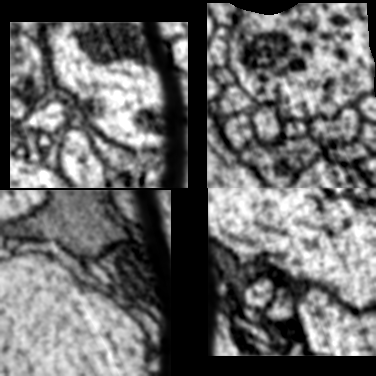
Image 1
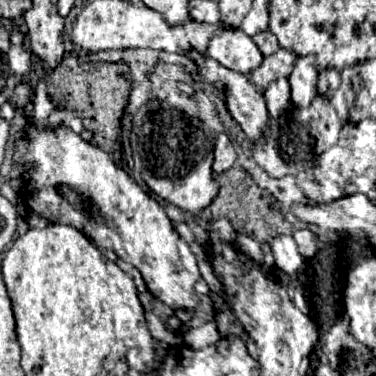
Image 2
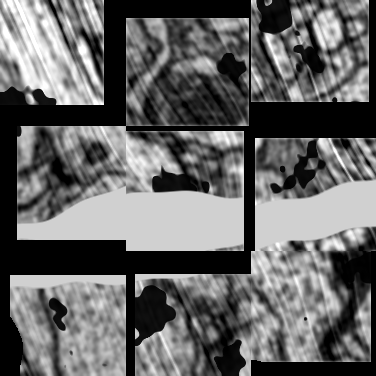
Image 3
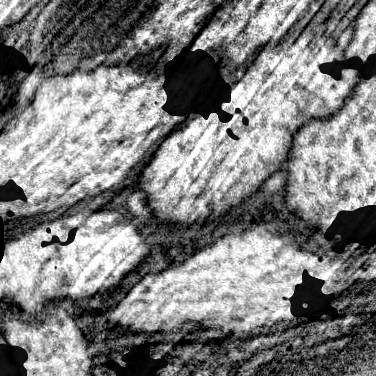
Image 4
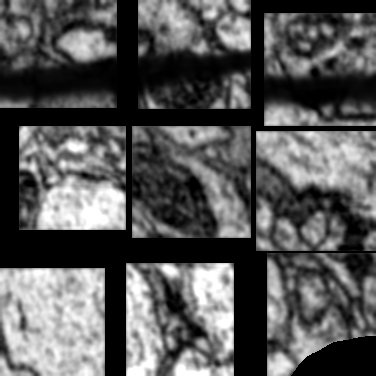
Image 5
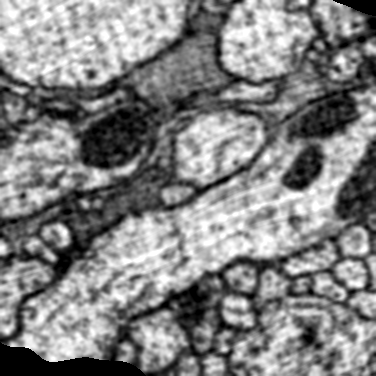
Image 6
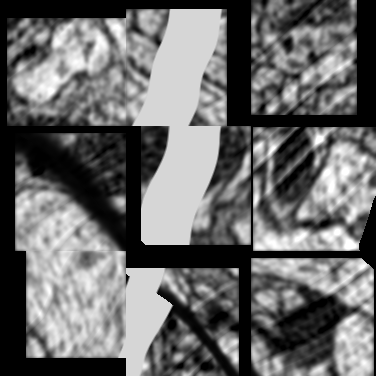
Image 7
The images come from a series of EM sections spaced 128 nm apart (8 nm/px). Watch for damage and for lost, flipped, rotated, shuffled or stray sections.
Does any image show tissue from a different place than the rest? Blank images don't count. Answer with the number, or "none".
4

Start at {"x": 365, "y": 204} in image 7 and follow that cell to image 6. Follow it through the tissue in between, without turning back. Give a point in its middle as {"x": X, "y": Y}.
{"x": 157, "y": 338}

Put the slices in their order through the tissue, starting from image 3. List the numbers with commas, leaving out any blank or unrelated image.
3, 2, 7, 5, 1, 6

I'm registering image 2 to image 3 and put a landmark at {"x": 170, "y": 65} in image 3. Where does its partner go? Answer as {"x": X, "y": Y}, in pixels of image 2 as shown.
{"x": 149, "y": 85}

